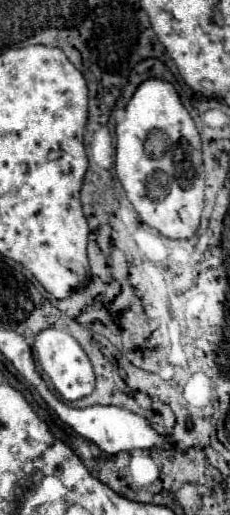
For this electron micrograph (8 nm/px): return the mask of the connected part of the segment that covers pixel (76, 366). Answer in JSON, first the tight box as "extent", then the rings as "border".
{"extent":[35,328,95,402],"border":[[[57,328],[41,330],[35,336],[35,352],[37,352],[37,360],[43,368],[43,372],[49,376],[49,380],[53,382],[55,390],[61,394],[63,400],[69,400],[69,402],[79,400],[93,392],[93,388],[95,388],[93,366],[91,366],[87,354],[83,352],[83,348],[79,346],[79,342],[71,334],[57,330]]]}

